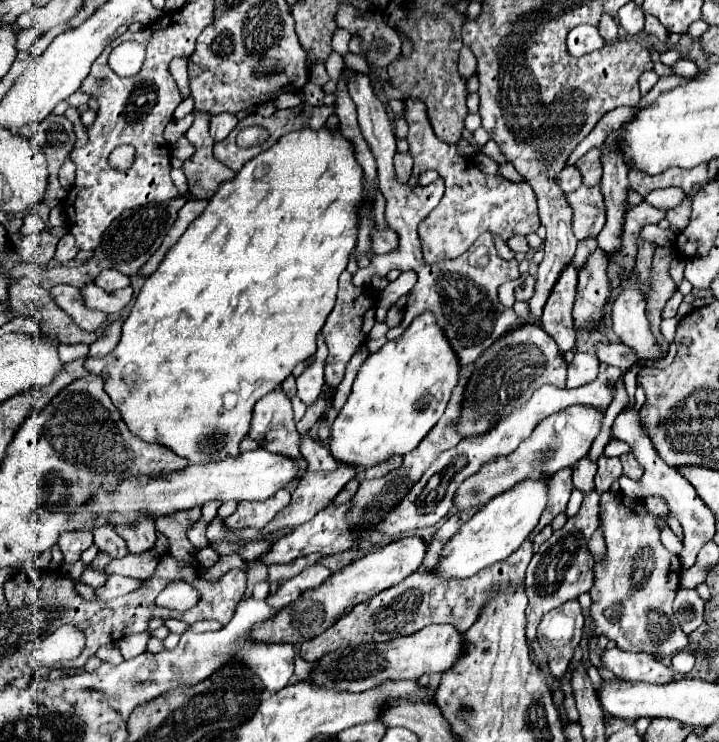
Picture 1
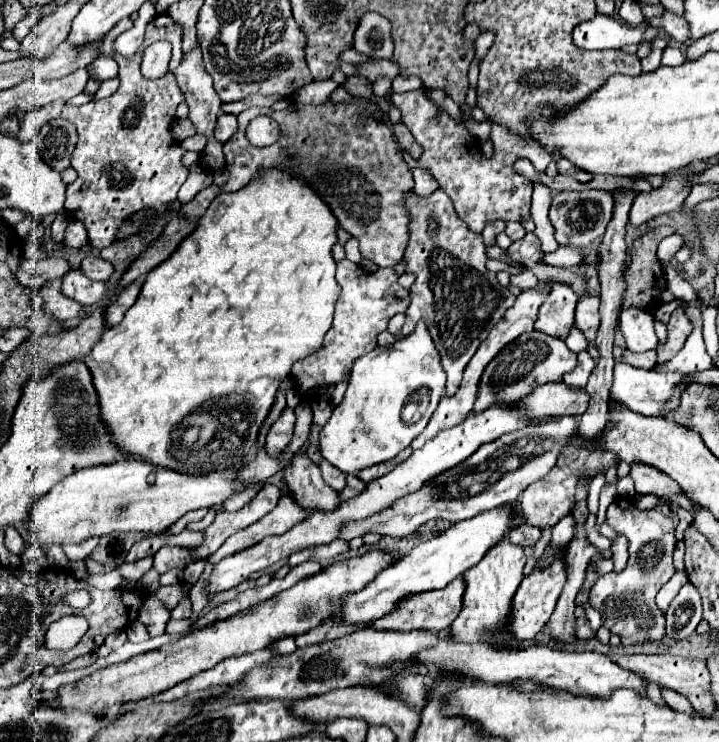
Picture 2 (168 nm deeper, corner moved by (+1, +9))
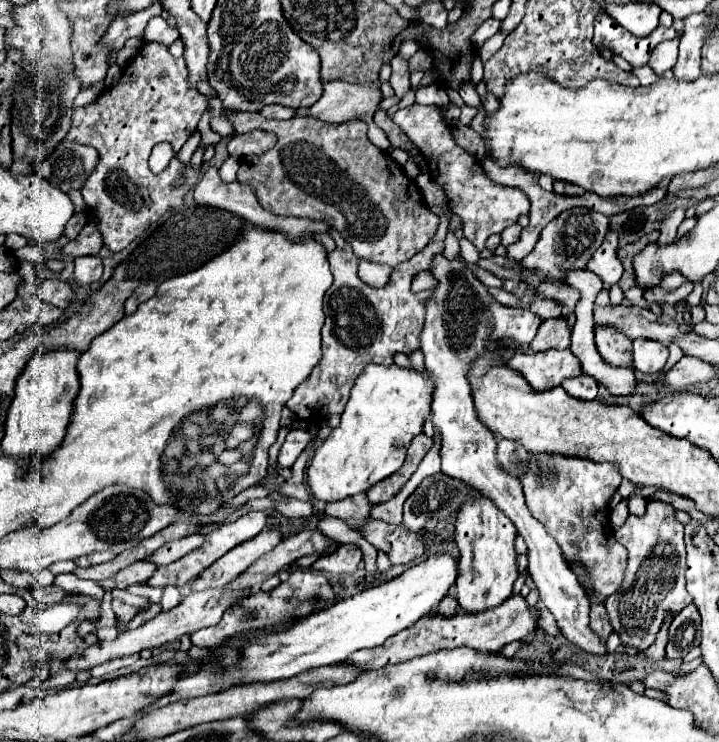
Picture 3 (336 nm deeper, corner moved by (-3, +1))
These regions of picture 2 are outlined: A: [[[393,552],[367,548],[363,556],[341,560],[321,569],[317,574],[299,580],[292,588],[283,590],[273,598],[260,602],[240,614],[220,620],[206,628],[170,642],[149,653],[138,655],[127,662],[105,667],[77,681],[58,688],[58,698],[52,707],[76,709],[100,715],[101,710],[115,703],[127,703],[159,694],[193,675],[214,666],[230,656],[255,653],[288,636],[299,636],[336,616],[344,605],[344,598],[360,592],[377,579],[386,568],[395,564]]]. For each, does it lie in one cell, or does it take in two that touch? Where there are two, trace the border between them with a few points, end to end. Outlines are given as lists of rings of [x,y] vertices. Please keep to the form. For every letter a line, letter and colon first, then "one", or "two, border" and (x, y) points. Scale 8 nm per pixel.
A: one

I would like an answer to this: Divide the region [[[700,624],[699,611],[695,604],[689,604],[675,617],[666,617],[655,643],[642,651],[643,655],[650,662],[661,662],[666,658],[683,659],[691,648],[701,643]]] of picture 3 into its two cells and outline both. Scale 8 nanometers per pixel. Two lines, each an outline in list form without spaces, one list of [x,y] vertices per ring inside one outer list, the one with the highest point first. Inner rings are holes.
[[[689,604],[671,619],[671,625],[668,626],[666,658],[683,659],[691,648],[695,648],[701,643],[699,611],[695,604]]]
[[[666,617],[664,626],[657,633],[655,643],[646,650],[642,651],[643,655],[650,662],[661,662],[666,659],[666,645],[668,644],[668,626],[671,625],[671,617]]]

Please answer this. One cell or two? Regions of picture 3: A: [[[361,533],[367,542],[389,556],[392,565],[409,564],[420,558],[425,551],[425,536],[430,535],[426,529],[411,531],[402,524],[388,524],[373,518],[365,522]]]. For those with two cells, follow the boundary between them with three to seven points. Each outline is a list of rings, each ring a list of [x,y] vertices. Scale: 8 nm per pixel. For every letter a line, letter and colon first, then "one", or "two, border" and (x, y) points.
A: one

